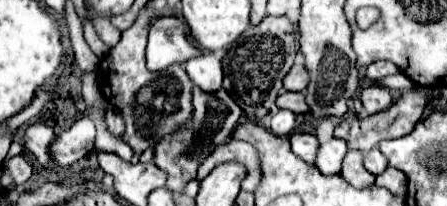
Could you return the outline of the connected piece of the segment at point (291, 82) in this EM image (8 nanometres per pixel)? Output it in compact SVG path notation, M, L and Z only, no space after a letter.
M293 66L291 72L285 76L285 88L293 92L303 92L309 86L309 72L305 66Z

